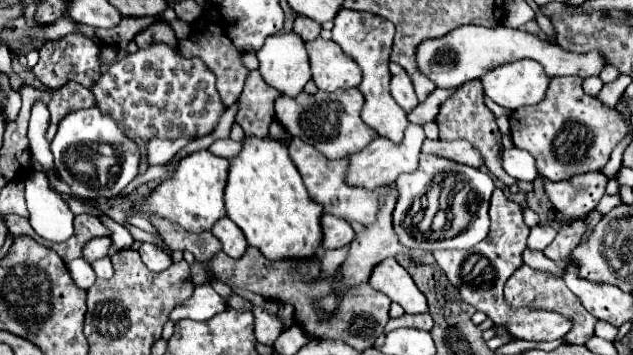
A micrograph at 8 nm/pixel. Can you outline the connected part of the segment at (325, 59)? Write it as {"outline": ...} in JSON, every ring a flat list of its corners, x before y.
{"outline":[[317,37,313,41,305,41,305,49,309,53,313,81,319,91,331,93,335,89,349,89,361,83,359,65,347,57,335,41]]}

